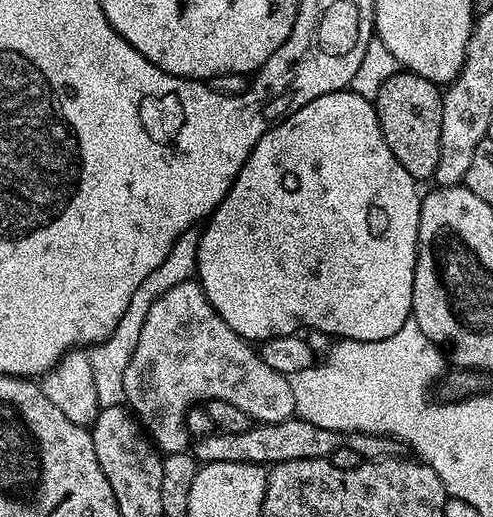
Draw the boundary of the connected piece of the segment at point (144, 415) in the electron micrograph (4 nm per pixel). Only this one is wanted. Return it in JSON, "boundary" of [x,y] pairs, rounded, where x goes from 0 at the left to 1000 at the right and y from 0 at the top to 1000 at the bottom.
{"boundary":[[[391,542],[355,549],[306,588],[290,619],[272,685],[249,721],[249,758],[260,791],[282,810],[292,838],[306,843],[329,880],[369,876],[385,861],[375,797],[387,785],[428,774],[460,774],[460,781],[493,789],[493,797],[501,797],[507,812],[521,820],[572,816],[598,801],[592,737],[580,725],[558,720],[558,712],[542,712],[527,683],[499,656],[487,654],[460,627],[460,619],[452,619],[452,611],[436,603],[408,551]]]}

